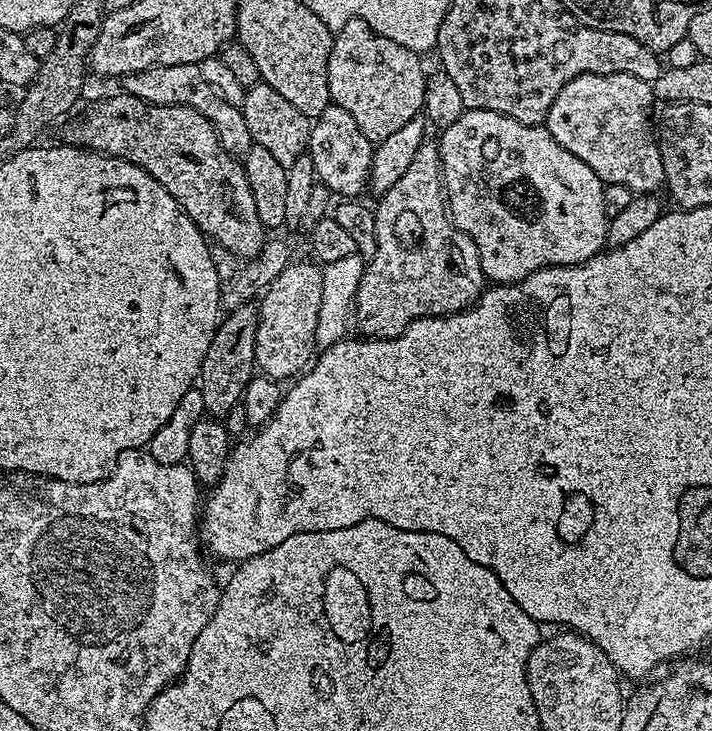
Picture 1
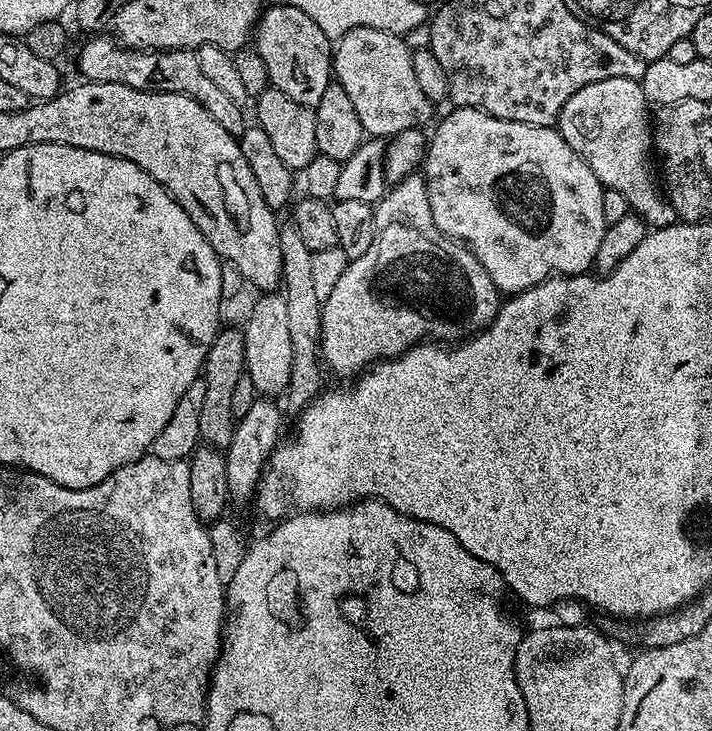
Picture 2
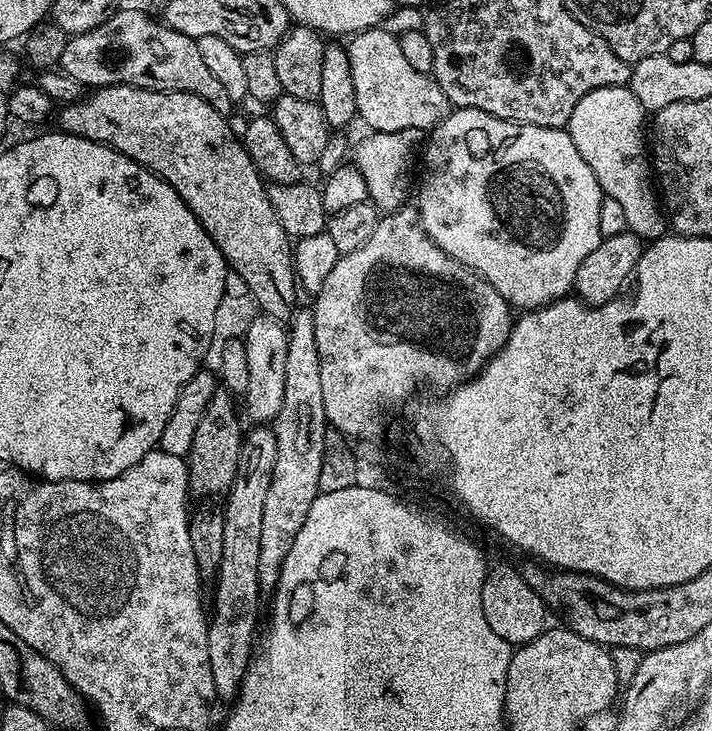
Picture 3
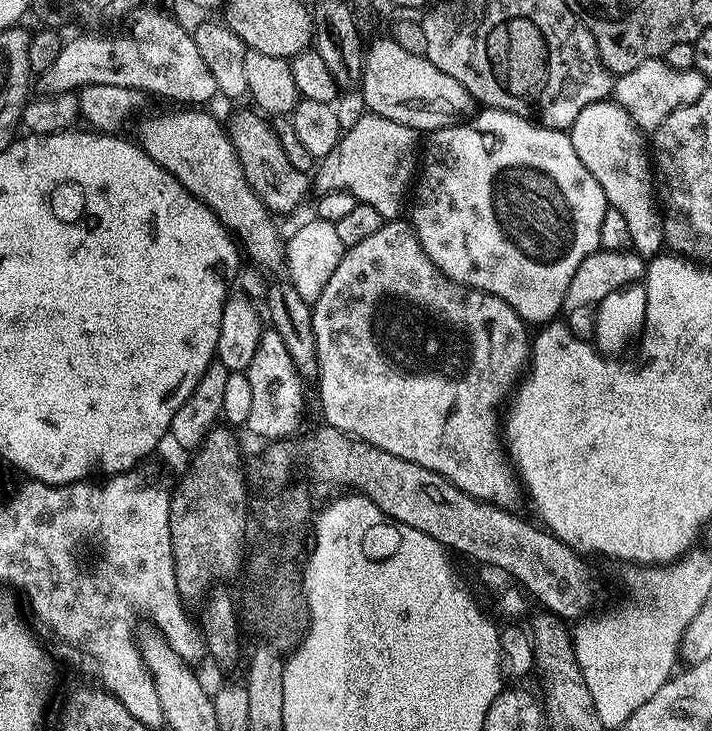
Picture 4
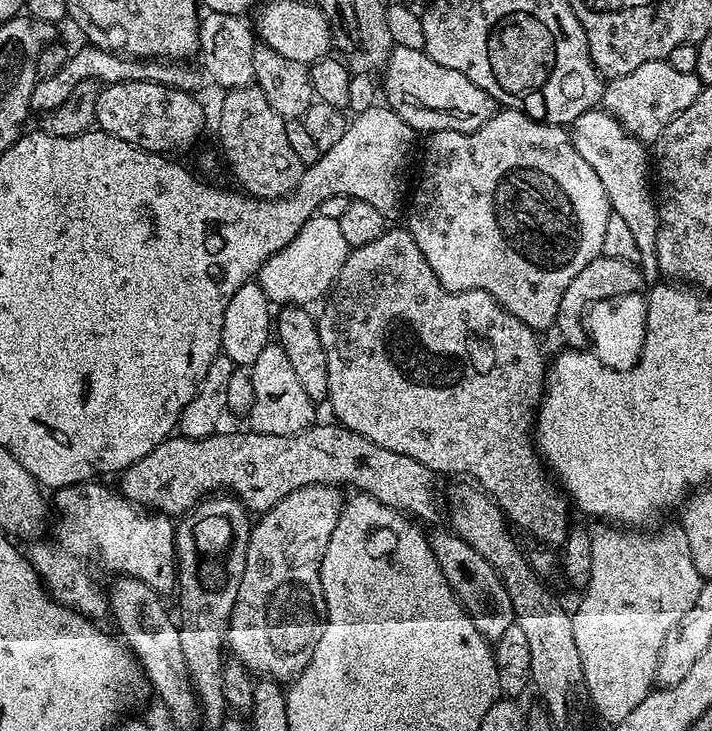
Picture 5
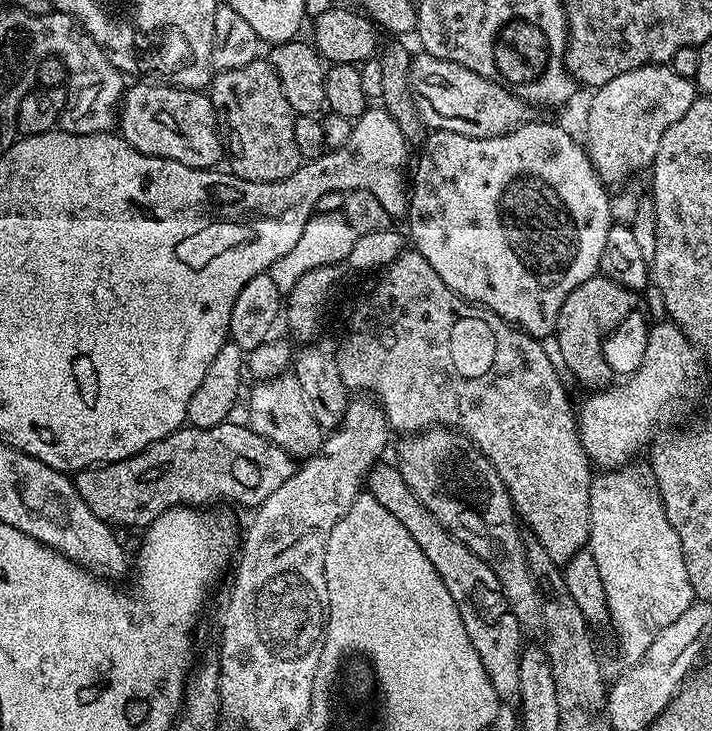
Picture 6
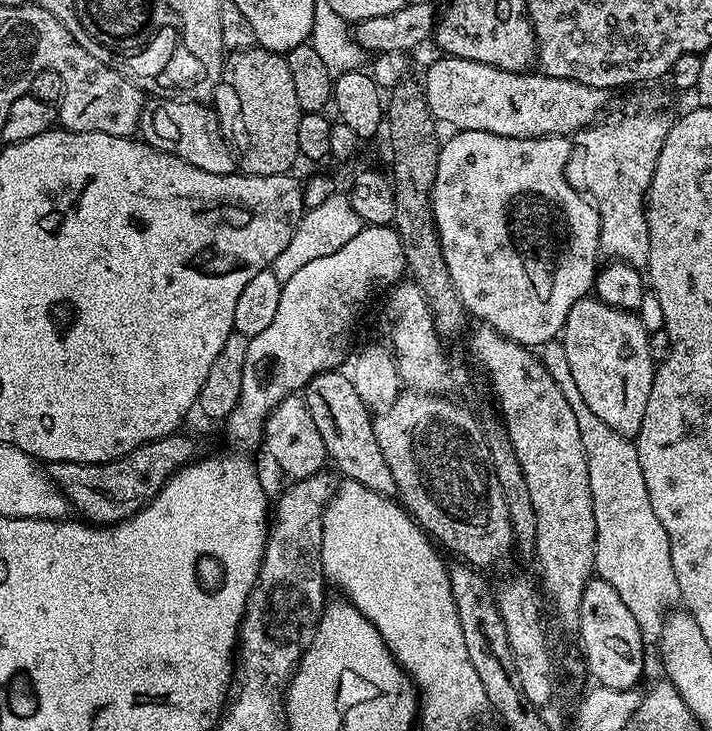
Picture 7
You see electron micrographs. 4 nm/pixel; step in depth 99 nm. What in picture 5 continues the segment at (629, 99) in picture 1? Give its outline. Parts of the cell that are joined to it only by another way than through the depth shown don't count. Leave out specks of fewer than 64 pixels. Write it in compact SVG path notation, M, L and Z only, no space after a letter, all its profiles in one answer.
M606 110L584 112L570 125L572 145L590 162L602 190L606 190L609 209L623 218L630 226L630 231L638 245L640 264L646 266L656 263L656 243L660 210L654 195L654 180L650 175L650 152L645 145L625 130Z

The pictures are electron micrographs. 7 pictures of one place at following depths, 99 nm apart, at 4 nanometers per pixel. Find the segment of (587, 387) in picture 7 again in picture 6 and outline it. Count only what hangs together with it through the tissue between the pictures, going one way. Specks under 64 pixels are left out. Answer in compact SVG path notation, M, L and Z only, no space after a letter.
M603 274L592 276L582 282L582 286L570 290L570 298L566 298L566 302L562 302L562 310L558 310L554 335L562 349L562 359L572 371L577 385L585 384L588 390L603 390L613 383L614 373L603 356L604 340L626 316L637 311L636 300L637 293Z

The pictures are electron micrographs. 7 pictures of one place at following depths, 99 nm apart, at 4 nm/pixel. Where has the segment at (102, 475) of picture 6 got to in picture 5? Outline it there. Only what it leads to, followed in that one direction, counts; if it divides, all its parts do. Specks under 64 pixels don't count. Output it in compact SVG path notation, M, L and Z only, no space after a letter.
M313 423L305 432L296 436L279 436L278 434L262 434L245 430L245 432L221 431L215 436L207 436L201 440L187 440L179 434L162 441L146 458L138 458L130 467L119 473L118 491L121 496L138 504L145 510L155 510L169 518L179 518L201 500L227 490L235 496L249 513L263 514L269 512L286 494L311 484L331 484L345 486L353 484L365 496L373 496L388 508L395 508L401 514L420 520L432 520L441 515L442 500L436 497L437 477L414 458L406 458L406 454L398 454L394 450L386 450L374 442L370 442L362 434L351 432L339 423Z

